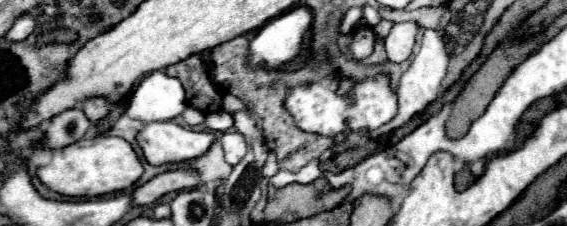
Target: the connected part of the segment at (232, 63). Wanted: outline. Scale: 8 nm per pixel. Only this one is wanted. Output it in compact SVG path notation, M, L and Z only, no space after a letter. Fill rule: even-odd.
M237 36L225 44L215 46L211 50L211 60L213 60L213 78L229 94L241 98L263 120L263 138L265 138L267 148L277 154L279 168L299 172L305 164L319 158L327 148L333 146L333 138L307 134L307 132L299 130L295 126L291 114L283 108L283 98L291 86L319 80L321 76L331 72L331 68L325 64L325 52L321 52L317 56L317 64L319 64L317 68L307 66L307 68L301 68L297 72L273 72L273 70L249 66L249 40L247 40L247 36Z

